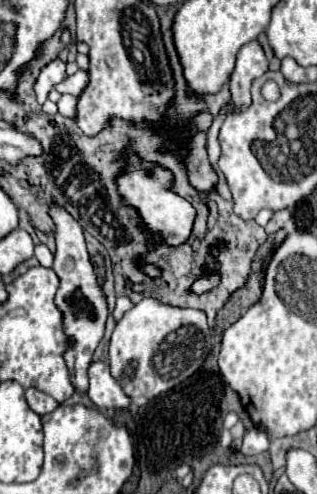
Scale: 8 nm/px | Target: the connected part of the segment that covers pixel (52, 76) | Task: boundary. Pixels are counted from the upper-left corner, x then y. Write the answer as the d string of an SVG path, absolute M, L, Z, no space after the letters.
M61 59L51 61L51 63L41 71L41 75L39 75L37 83L35 83L37 101L43 105L43 103L47 101L49 91L51 91L57 83L61 83L65 77L67 77L67 73L65 73L65 63L63 63Z

